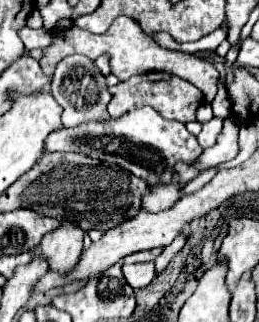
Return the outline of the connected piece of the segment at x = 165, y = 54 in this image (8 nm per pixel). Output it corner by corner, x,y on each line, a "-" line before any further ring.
117,17
113,21
113,25
103,33
103,35
93,35
89,31
83,31
79,27
69,27
69,29
53,29
53,43
43,47
43,57
39,59
39,65
43,69
43,73
47,77
51,77
55,73
55,67
57,63
71,55
71,53
81,53
85,57
89,57
91,61
95,61
97,57
101,55
109,55
109,65
111,65
111,73
119,79
119,81
125,81
133,75
143,75
143,73
149,73
149,71
165,71
165,73
173,73
173,75
179,75
181,79
193,83
195,87
199,87
203,91
203,95
207,97
207,101
211,103
217,95
217,81
219,81
219,71
215,69
213,63
209,61
203,61
203,59
197,59
193,55
187,55
187,53
175,53
175,51
167,51
163,47
159,47
141,27
137,21
133,21
131,17

